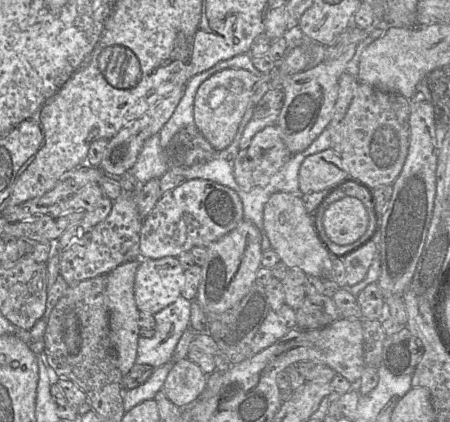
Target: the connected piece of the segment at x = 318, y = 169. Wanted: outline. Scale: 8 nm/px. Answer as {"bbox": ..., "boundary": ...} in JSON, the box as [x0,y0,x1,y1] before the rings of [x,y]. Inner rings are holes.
{"bbox":[299,148,348,195],"boundary":[[[331,148],[309,155],[299,170],[299,188],[302,195],[325,191],[332,184],[348,177],[340,155]]]}

